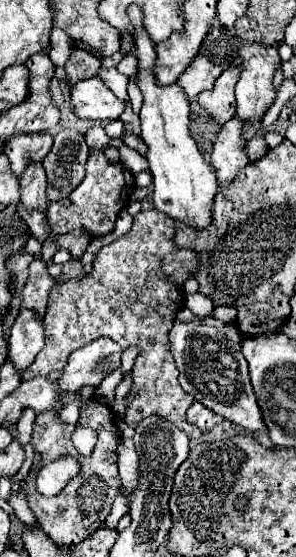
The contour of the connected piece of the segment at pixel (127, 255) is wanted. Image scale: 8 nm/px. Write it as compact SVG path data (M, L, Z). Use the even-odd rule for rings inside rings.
M140 210L134 216L132 228L122 238L118 238L98 250L91 274L85 275L84 278L68 280L64 284L56 284L52 288L52 292L49 293L46 318L44 318L46 346L38 352L34 366L30 366L30 370L26 370L26 374L22 374L22 376L24 378L34 378L40 374L48 376L52 372L62 370L66 366L68 356L76 348L82 348L98 338L110 338L110 340L118 342L122 346L122 350L126 350L128 346L138 346L140 354L132 368L132 388L130 388L130 394L136 394L136 396L130 396L130 400L128 400L124 422L128 426L136 426L142 418L156 414L156 416L170 420L174 426L178 426L182 432L186 432L190 440L198 440L202 436L202 430L198 426L186 422L186 410L190 408L194 398L188 392L184 392L178 382L180 372L178 372L176 362L170 354L168 332L174 326L178 310L184 306L184 282L198 272L200 264L198 264L198 252L180 248L174 244L174 232L176 232L174 220L166 218L166 214L158 214L158 210Z

